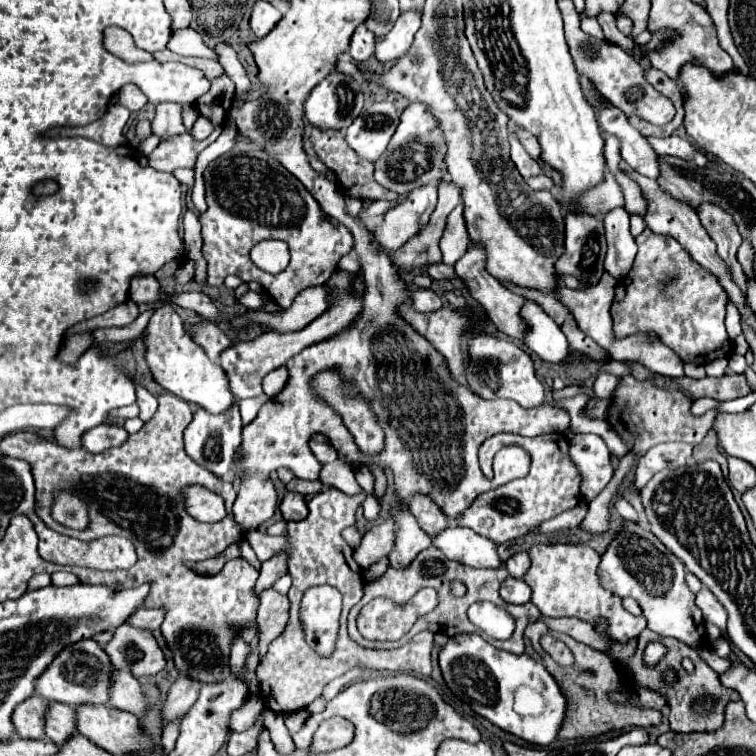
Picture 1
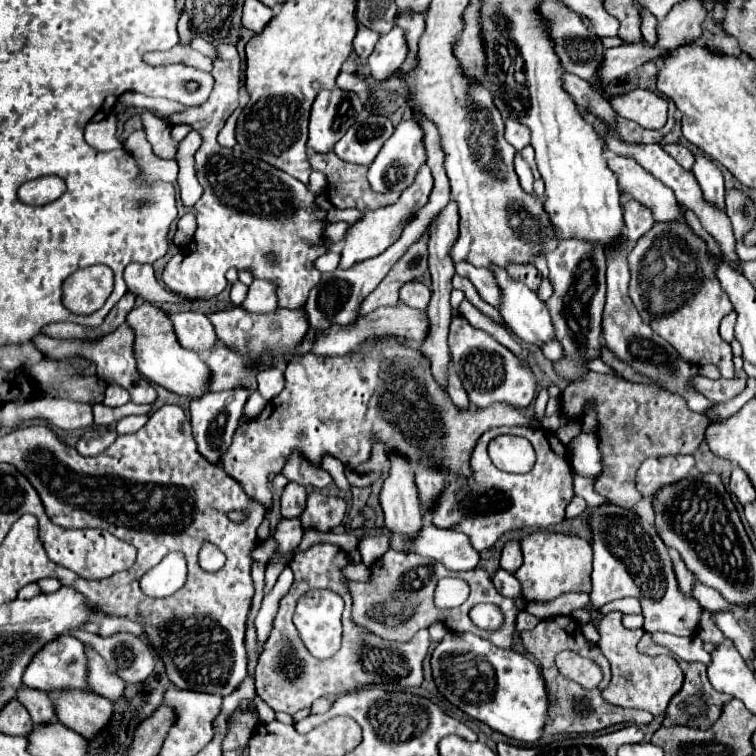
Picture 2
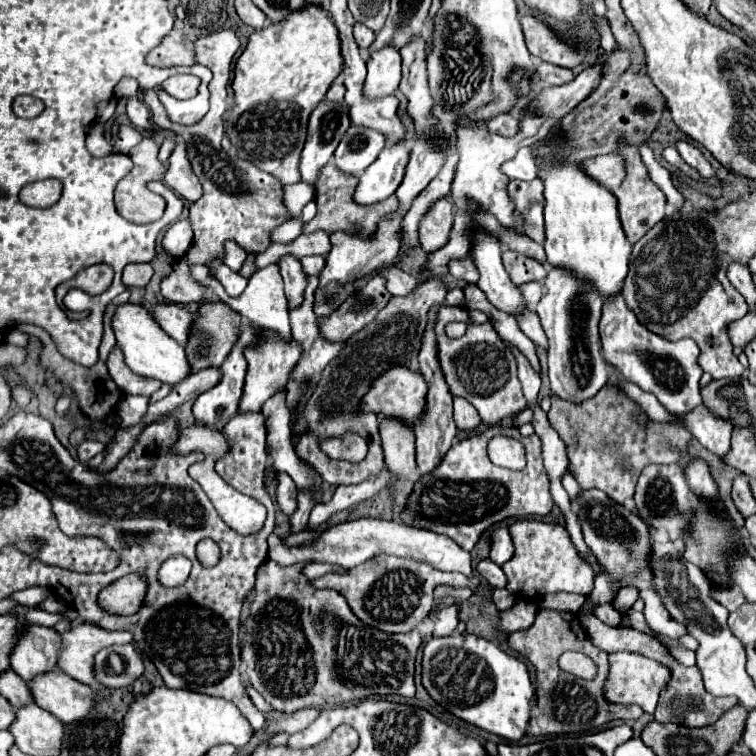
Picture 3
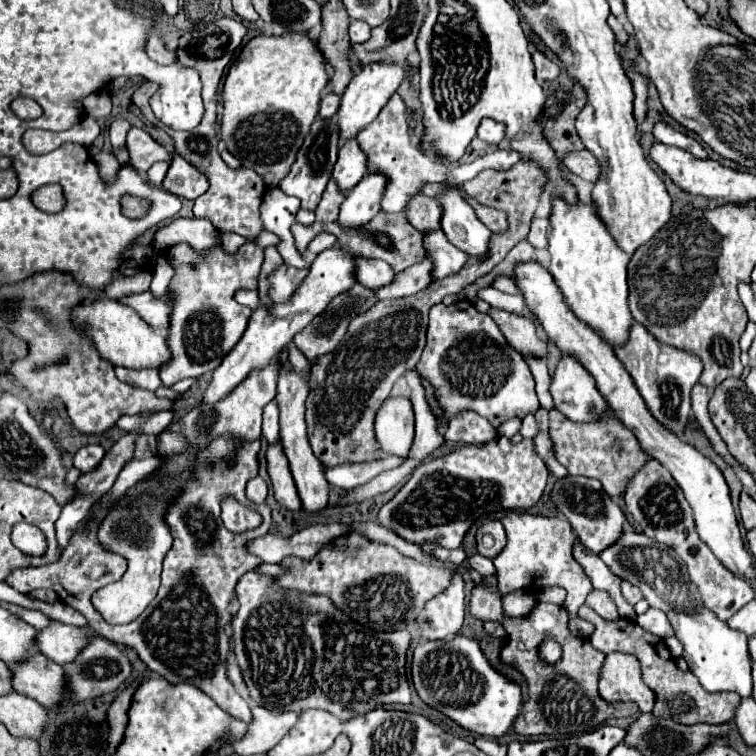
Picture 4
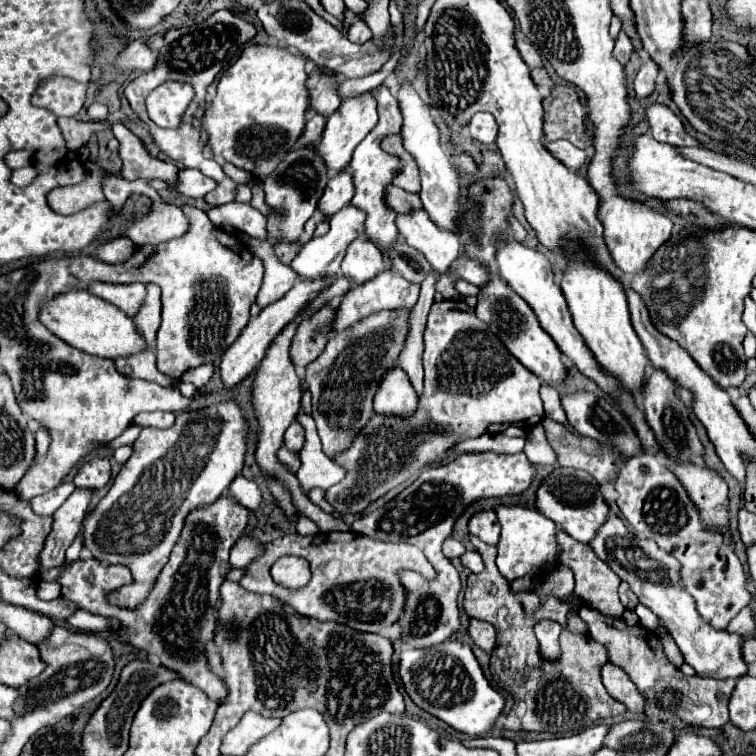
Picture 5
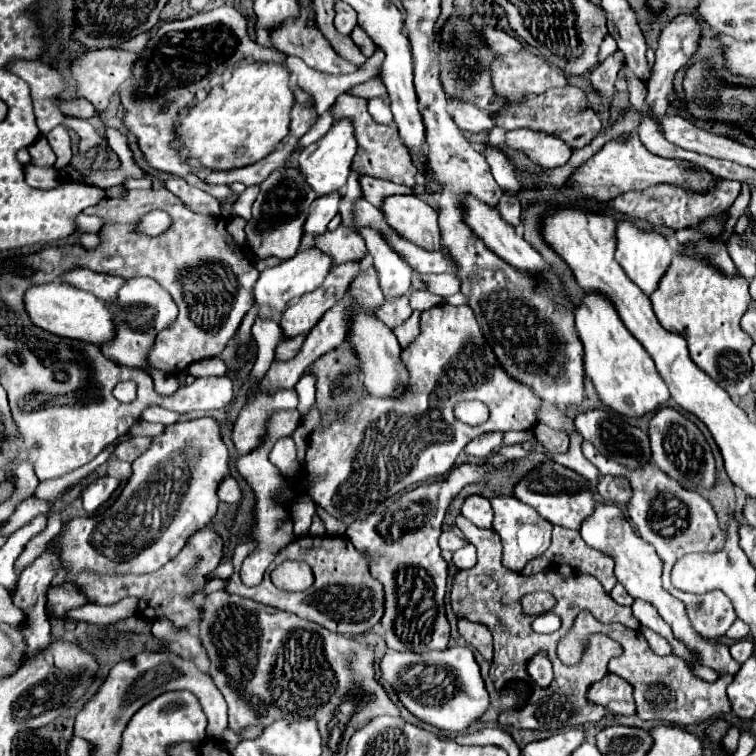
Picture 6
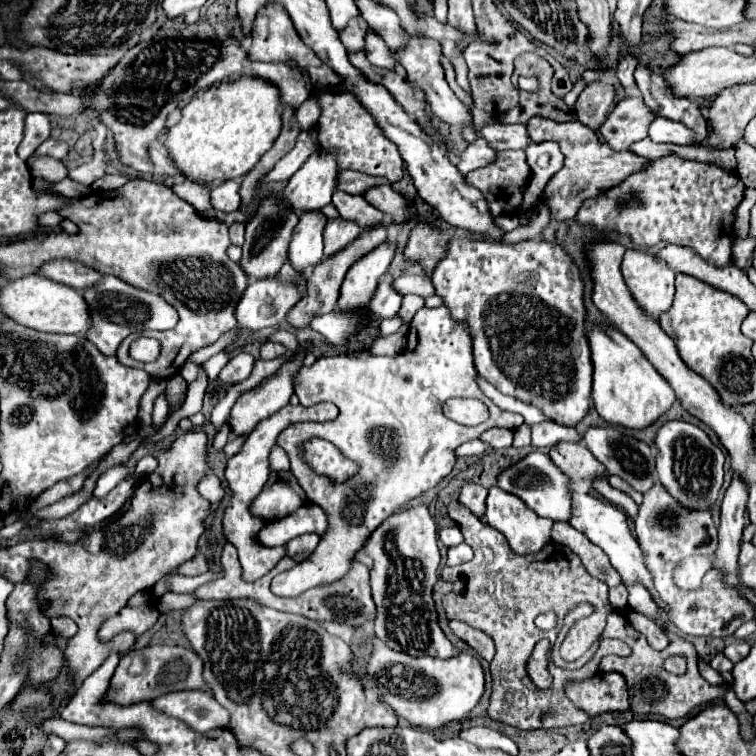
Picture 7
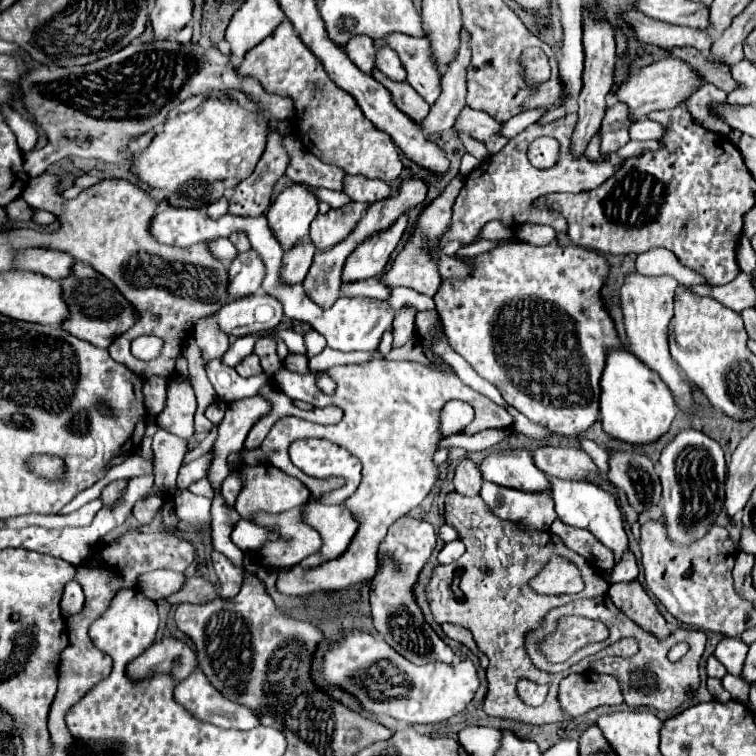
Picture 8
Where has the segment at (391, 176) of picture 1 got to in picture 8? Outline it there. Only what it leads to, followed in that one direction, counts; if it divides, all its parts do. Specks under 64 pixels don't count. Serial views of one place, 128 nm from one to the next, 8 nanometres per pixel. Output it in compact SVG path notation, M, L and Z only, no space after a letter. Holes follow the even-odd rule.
M252 294L222 306L214 316L224 334L240 338L276 328L282 318L282 304L274 296Z

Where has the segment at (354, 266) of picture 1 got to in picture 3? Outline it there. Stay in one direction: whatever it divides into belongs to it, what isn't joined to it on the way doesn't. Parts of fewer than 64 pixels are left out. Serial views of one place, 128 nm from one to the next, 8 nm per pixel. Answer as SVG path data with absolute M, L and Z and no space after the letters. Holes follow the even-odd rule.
M310 256L310 258L302 258L300 264L302 264L302 268L304 268L306 274L318 276L320 270L324 268L324 256Z

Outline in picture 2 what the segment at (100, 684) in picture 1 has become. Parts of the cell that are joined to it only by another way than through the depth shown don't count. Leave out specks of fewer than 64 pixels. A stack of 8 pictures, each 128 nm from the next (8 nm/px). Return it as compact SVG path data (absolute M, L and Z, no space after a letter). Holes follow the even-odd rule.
M68 634L62 638L54 638L54 642L48 642L34 658L30 660L30 666L24 670L24 686L36 688L36 690L60 690L60 688L88 688L86 684L86 656L84 656L84 644Z

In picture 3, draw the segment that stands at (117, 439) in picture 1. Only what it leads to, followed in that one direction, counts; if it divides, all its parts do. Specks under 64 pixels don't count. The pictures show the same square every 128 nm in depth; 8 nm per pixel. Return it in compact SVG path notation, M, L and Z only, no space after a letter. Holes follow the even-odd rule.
M84 440L80 446L78 446L78 460L80 462L86 462L90 458L94 458L96 454L100 454L104 450L104 444L98 442L98 440Z

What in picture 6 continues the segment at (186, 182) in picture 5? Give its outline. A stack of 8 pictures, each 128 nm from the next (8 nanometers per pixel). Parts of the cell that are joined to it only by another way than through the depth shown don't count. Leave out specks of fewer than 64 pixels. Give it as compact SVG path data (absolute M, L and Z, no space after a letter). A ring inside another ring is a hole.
M284 144L282 148L278 146L272 154L268 154L266 158L262 158L256 164L244 166L244 168L236 168L236 170L226 170L226 172L210 172L206 176L206 182L210 184L232 184L232 182L242 182L246 186L250 184L258 184L262 180L268 178L270 172L274 172L276 168L280 168L286 158L290 158L294 152L292 144Z

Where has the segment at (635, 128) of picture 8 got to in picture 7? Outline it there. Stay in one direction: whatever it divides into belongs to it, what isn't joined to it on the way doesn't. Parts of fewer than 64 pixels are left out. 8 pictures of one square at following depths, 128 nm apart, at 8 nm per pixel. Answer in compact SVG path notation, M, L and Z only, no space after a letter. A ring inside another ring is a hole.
M654 118L648 128L648 138L654 142L670 142L670 144L690 144L694 140L694 132L682 126L680 122L672 122L666 118Z

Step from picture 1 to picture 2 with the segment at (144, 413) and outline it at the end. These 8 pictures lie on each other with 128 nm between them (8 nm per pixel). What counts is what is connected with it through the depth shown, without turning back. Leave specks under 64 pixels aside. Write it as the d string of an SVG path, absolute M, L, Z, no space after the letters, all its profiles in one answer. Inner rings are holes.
M122 324L118 330L114 330L112 334L104 336L98 342L60 342L60 340L54 340L54 338L48 338L48 336L38 334L38 336L32 338L32 344L44 356L54 358L54 360L64 360L64 358L72 358L72 356L84 356L84 358L92 360L98 366L98 376L102 380L106 380L108 384L114 382L114 384L122 386L124 390L128 390L132 402L136 402L136 404L150 404L150 402L156 400L156 390L136 370L136 362L134 362L134 356L132 356L132 340L134 340L132 330L126 324Z

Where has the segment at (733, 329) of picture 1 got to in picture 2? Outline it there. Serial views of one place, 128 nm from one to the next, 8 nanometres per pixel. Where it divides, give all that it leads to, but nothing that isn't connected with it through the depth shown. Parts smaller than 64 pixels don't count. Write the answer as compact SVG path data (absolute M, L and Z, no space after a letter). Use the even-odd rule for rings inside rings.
M730 312L722 324L720 324L720 336L726 340L726 342L732 342L734 340L734 326L736 326L736 314Z

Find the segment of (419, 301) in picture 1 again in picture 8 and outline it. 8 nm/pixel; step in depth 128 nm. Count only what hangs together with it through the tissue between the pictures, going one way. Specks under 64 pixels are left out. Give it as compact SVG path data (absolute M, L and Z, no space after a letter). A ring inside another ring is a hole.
M352 200L342 208L330 208L326 214L318 214L310 226L310 240L318 250L332 248L356 228L366 208L366 202Z

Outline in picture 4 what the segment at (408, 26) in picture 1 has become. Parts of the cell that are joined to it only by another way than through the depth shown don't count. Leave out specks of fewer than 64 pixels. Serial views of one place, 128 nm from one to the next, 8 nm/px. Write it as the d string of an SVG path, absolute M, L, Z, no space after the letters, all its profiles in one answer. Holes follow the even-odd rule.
M368 64L364 66L348 84L340 98L340 108L336 112L336 126L338 126L338 136L340 136L340 146L348 142L350 138L356 138L360 130L364 130L374 118L380 114L388 98L396 92L398 84L402 82L404 70L402 66L388 66L388 64Z

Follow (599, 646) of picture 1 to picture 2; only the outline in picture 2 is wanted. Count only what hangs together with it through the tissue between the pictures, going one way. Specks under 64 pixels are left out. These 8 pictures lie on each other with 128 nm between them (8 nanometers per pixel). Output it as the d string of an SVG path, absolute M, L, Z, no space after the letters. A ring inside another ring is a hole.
M520 610L518 612L518 616L516 616L516 630L532 630L534 626L536 626L536 622L538 622L538 618L536 616L532 616L530 612L526 612L526 610Z

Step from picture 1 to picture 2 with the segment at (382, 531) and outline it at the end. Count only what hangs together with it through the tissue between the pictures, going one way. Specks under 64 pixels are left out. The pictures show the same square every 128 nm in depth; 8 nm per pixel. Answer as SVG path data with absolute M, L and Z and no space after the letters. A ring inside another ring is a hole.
M364 538L358 548L360 548L360 554L362 554L362 562L364 562L366 566L370 566L370 564L374 564L380 556L384 556L390 546L386 544L386 538Z

